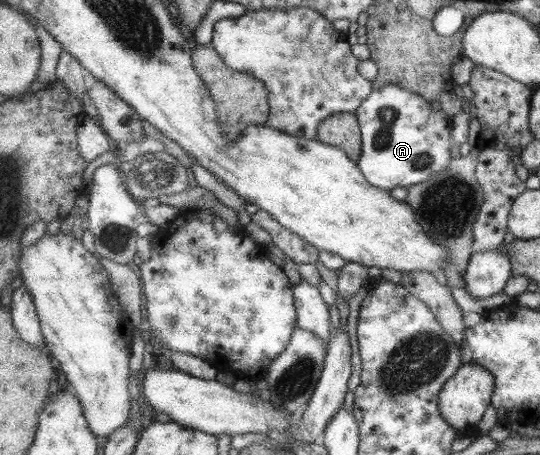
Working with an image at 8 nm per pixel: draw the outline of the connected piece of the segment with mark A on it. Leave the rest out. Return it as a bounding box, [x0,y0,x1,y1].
[355,84,449,190]

